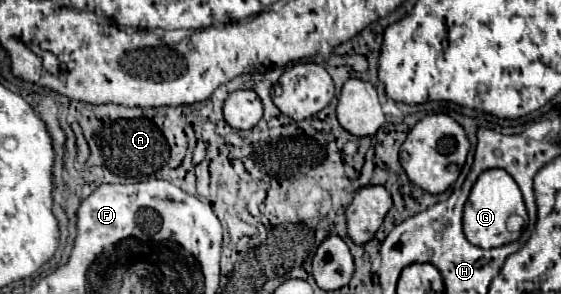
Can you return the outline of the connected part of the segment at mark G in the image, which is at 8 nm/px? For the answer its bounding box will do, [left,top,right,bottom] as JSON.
[464,169,528,249]

